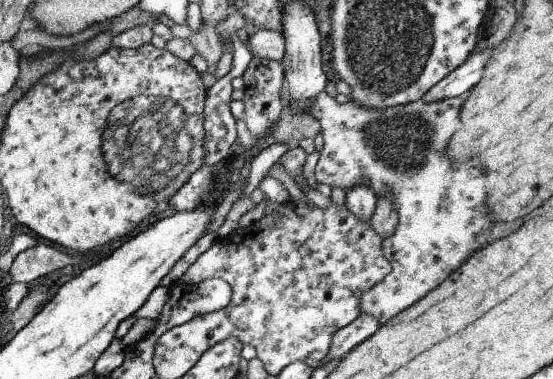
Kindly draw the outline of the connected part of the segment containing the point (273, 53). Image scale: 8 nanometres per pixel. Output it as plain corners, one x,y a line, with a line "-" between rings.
258,30
247,36
244,47
251,53
252,58
277,61
285,55
285,39
280,32
275,30

